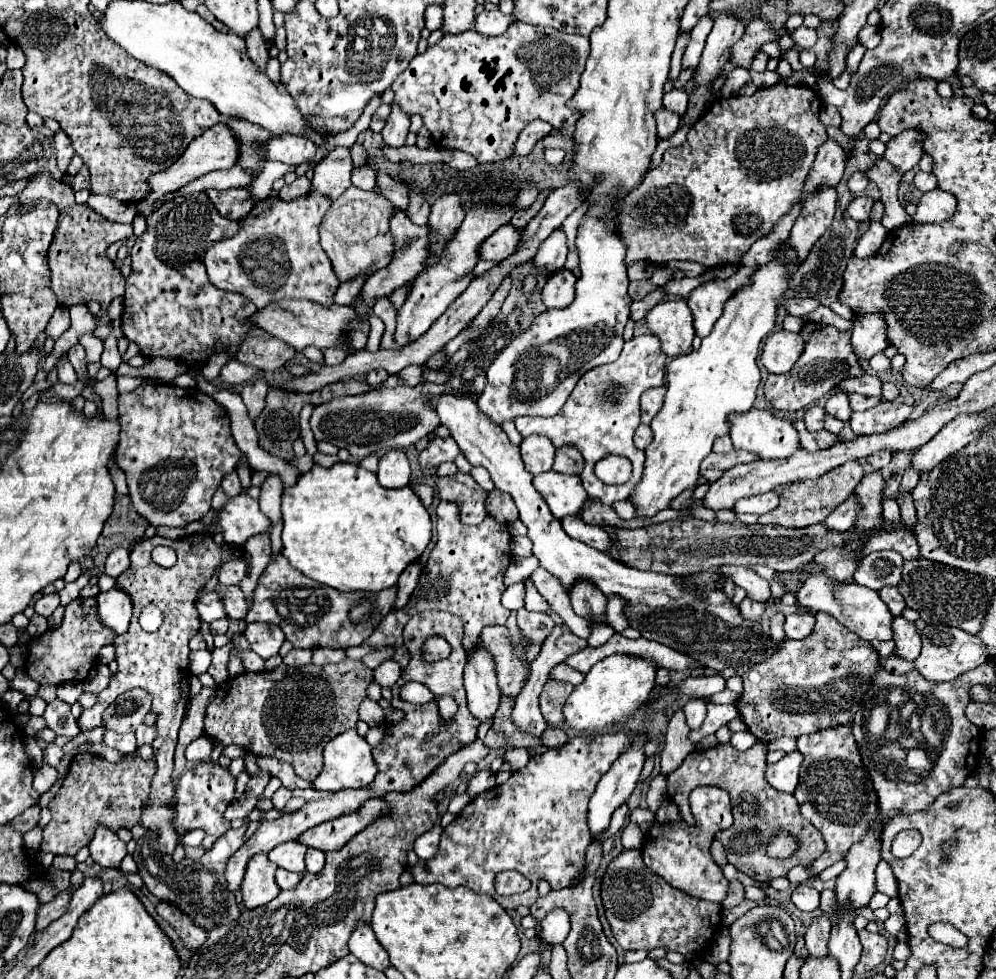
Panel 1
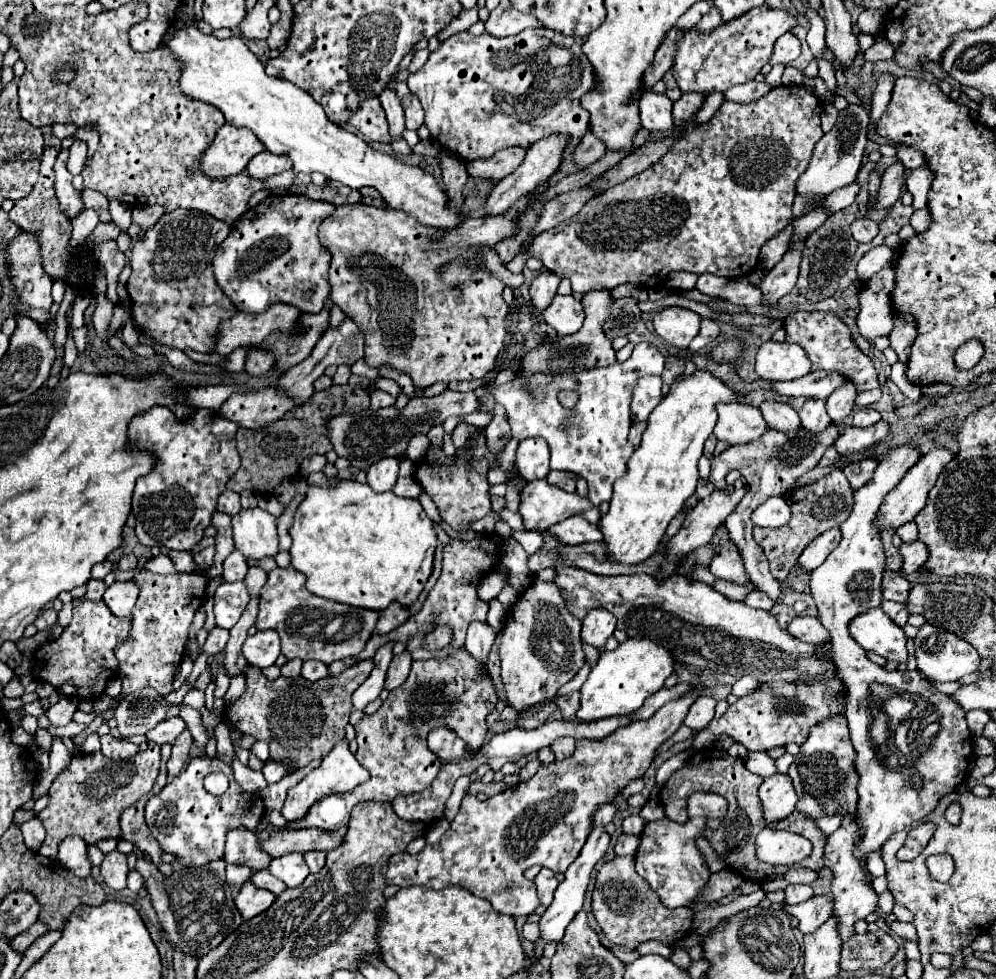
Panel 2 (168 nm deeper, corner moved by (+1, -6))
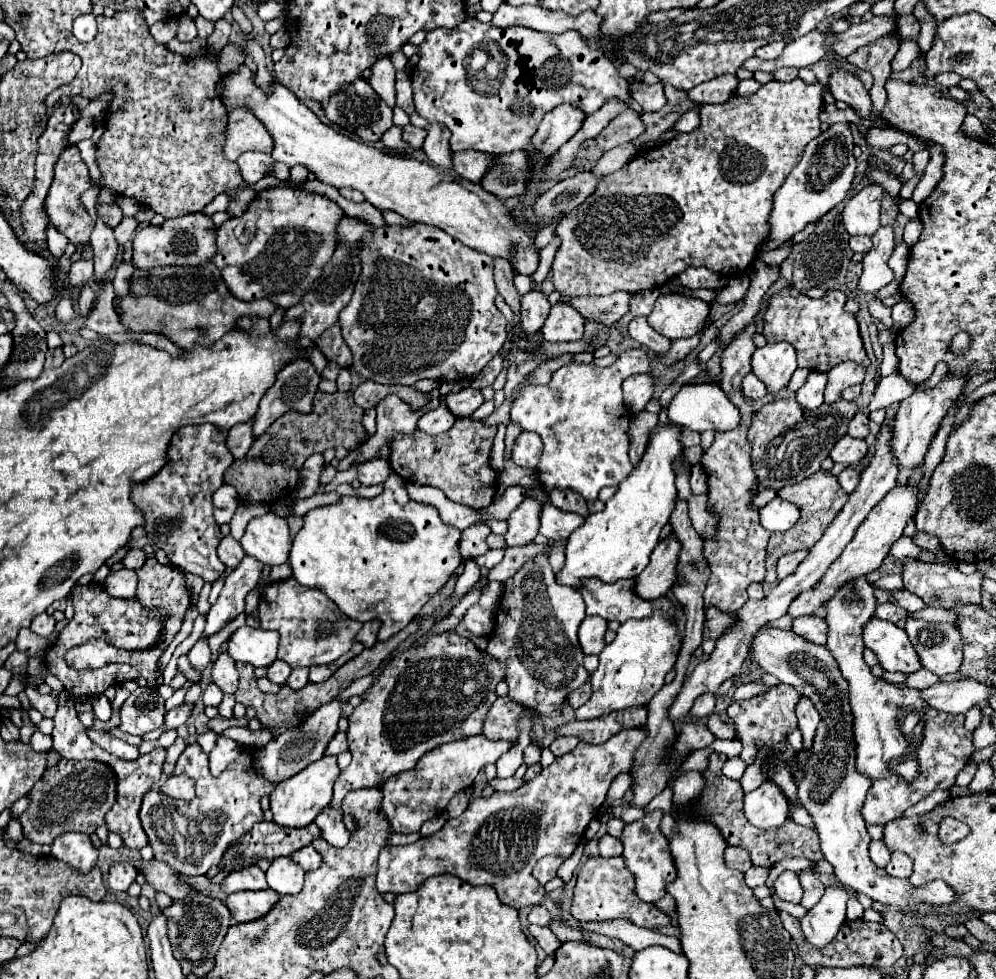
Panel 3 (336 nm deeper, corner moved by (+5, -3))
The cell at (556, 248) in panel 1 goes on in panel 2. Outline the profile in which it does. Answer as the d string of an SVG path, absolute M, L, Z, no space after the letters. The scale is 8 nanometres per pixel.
M550 271L540 273L540 275L534 279L534 283L532 283L532 287L530 287L530 297L532 297L534 307L536 307L540 313L552 303L554 295L556 295L556 289L558 289L558 283L560 283L560 279L558 279L554 273L550 273Z

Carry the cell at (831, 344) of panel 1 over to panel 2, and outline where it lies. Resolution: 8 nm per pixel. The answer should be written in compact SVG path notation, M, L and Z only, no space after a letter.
M798 311L784 319L784 331L788 343L798 343L802 349L806 349L806 355L812 361L812 371L824 369L824 371L836 371L840 375L846 375L856 383L858 391L880 387L872 359L866 357L856 347L856 343L850 337L850 329L840 321L838 315L824 313L824 311L812 311L812 313Z

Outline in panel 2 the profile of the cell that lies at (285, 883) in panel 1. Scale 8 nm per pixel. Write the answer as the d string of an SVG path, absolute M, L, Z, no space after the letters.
M258 871L258 873L252 873L250 877L248 877L248 881L252 881L256 887L260 887L260 889L268 889L268 891L272 891L274 895L280 895L286 887L284 887L284 883L280 883L280 879L276 879L276 877L272 877L272 873L270 871Z

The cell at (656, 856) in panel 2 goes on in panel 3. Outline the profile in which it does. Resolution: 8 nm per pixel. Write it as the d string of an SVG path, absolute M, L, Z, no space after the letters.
M654 810L646 814L642 820L626 824L620 840L624 842L624 862L626 868L634 874L636 880L636 894L644 902L656 902L666 896L666 886L676 880L676 864L672 860L670 852L670 842L666 836L660 832L660 820L662 820L662 810Z

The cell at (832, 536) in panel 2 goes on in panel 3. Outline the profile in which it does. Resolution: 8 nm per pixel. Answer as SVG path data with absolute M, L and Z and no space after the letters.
M800 550L800 552L792 552L792 554L782 556L778 560L778 580L790 576L806 556L808 556L808 550Z

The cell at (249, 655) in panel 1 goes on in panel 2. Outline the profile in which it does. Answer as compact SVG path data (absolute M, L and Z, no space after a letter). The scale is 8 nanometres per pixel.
M220 663L218 665L218 673L216 678L216 697L224 697L226 695L226 691L228 691L228 683L230 683L230 677L226 675L226 669L224 669L224 665Z

